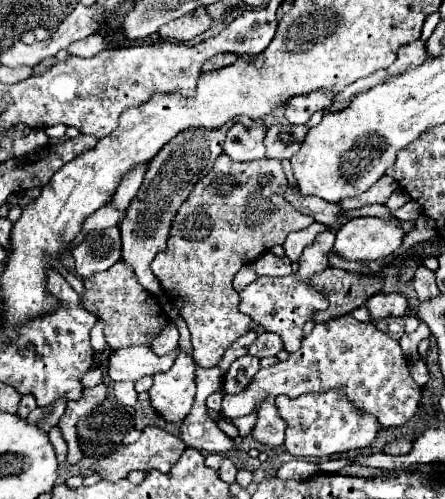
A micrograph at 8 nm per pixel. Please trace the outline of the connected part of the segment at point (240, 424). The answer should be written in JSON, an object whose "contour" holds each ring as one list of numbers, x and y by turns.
{"contour":[[253,410,250,415,241,417,239,419,227,418,221,414,220,420,227,420,233,423,239,431,239,436,244,438,251,432,253,426,257,422,257,410]]}

